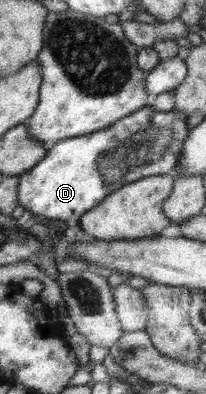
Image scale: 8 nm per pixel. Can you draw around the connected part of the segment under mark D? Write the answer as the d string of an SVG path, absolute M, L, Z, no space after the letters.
M149 105L117 120L105 129L57 142L45 154L43 160L19 175L18 205L31 212L33 216L40 215L54 221L72 223L124 184L135 182L140 178L172 174L178 166L177 161L181 155L179 151L183 149L183 143L190 131L187 128L187 118L187 115L175 109L170 112L157 112Z

